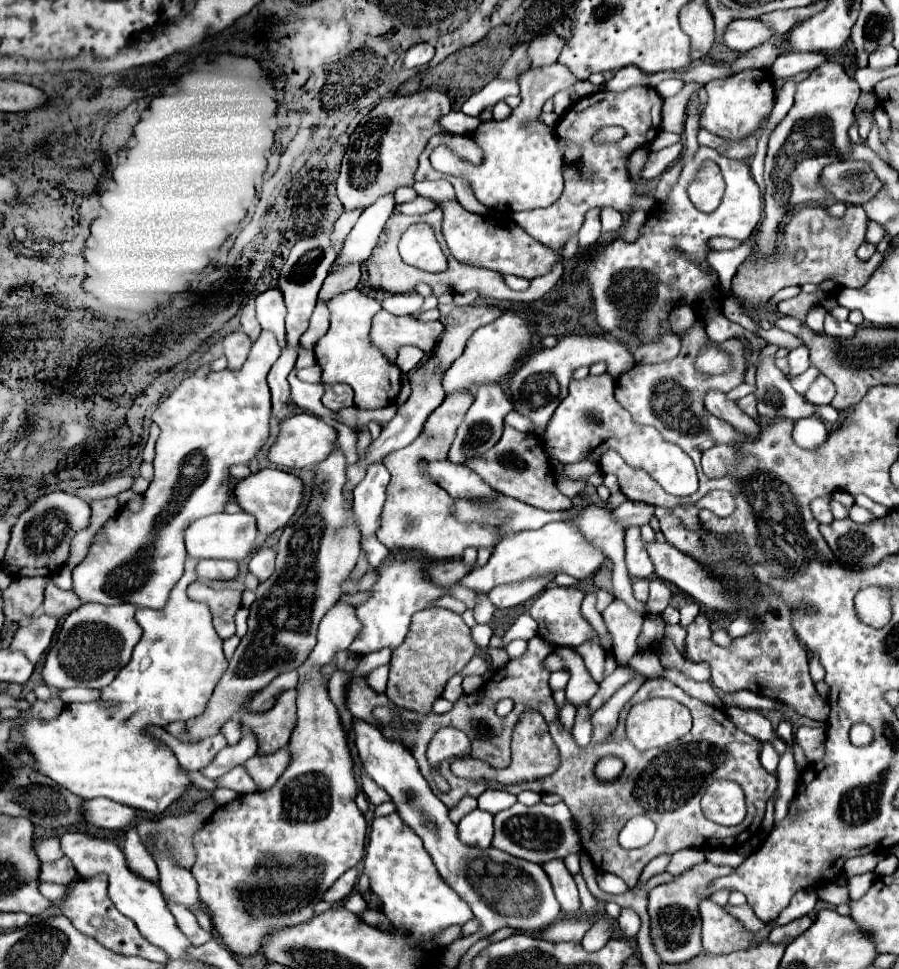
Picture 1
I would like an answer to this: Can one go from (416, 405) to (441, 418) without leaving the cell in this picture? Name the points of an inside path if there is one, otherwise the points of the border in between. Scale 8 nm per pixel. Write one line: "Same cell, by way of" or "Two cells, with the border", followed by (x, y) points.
Two cells, with the border (383, 463), (387, 454), (401, 450), (401, 448), (411, 444), (422, 434), (427, 418), (433, 410), (436, 410), (443, 403), (446, 394)

